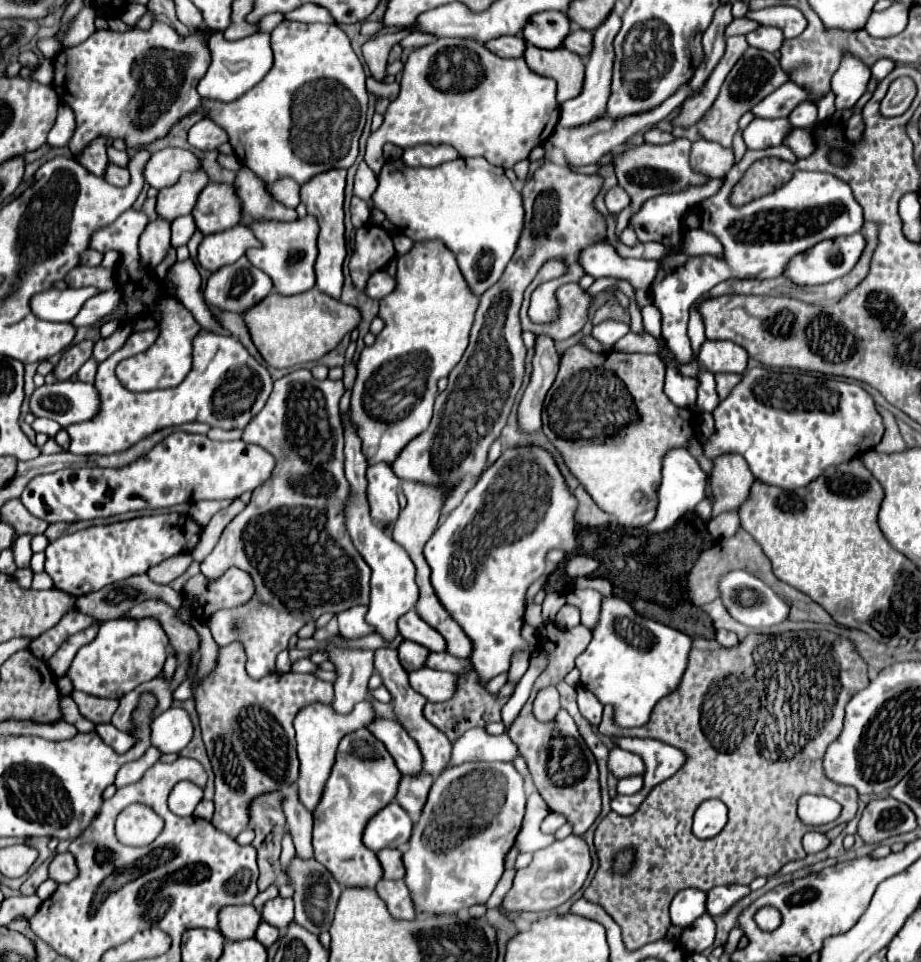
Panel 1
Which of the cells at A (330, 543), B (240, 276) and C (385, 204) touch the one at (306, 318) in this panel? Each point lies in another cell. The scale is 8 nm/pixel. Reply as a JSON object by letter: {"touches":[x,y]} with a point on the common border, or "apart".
{"A":{"touches":[298,367]},"B":{"touches":[256,303]},"C":"apart"}

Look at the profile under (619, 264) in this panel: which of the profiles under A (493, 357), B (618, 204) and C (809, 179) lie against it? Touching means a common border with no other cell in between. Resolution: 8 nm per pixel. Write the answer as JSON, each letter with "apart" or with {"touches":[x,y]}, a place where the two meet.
{"A":{"touches":[579,254]},"B":"apart","C":{"touches":[655,275]}}

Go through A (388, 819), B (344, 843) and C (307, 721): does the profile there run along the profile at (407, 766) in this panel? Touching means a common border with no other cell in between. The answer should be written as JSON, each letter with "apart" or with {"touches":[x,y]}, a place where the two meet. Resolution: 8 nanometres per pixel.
{"A":"apart","B":{"touches":[385,749]},"C":{"touches":[370,721]}}

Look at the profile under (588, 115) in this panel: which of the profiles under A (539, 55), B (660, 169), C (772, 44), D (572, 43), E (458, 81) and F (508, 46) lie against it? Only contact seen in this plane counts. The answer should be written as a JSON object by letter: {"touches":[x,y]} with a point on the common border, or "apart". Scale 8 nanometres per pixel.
{"A":{"touches":[581,86]},"B":"apart","C":"apart","D":{"touches":[591,44]},"E":{"touches":[558,115]},"F":"apart"}

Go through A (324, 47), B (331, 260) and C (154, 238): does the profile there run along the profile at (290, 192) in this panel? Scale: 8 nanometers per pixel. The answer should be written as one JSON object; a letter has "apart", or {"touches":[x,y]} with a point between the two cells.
{"A":{"touches":[284,177]},"B":{"touches":[299,194]},"C":"apart"}

